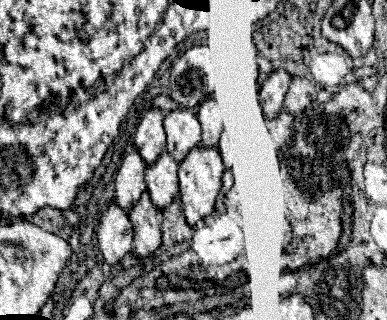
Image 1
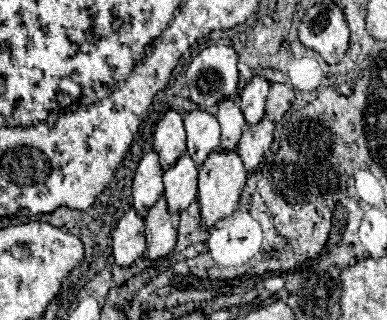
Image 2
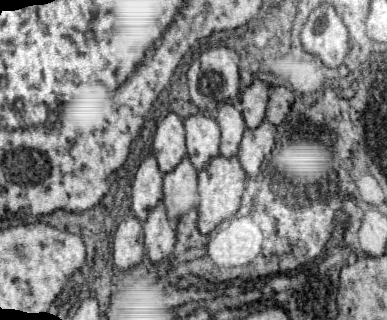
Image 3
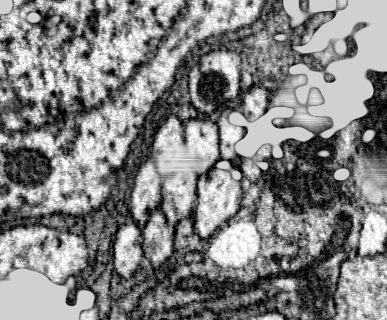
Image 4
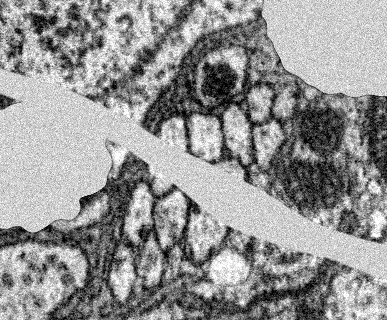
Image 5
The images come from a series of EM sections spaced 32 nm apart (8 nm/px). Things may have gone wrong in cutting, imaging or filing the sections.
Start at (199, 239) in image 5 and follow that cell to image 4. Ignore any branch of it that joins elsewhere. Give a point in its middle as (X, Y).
(219, 194)

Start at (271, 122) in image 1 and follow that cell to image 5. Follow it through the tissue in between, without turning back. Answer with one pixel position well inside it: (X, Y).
(268, 138)

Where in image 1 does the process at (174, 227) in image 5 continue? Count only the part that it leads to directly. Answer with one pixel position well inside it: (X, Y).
(162, 177)

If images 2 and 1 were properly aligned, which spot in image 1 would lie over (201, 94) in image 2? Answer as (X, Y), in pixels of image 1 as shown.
(183, 96)

